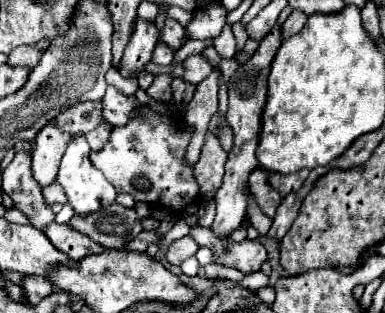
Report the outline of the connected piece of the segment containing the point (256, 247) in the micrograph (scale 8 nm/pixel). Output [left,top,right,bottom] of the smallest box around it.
[190,226,266,274]

